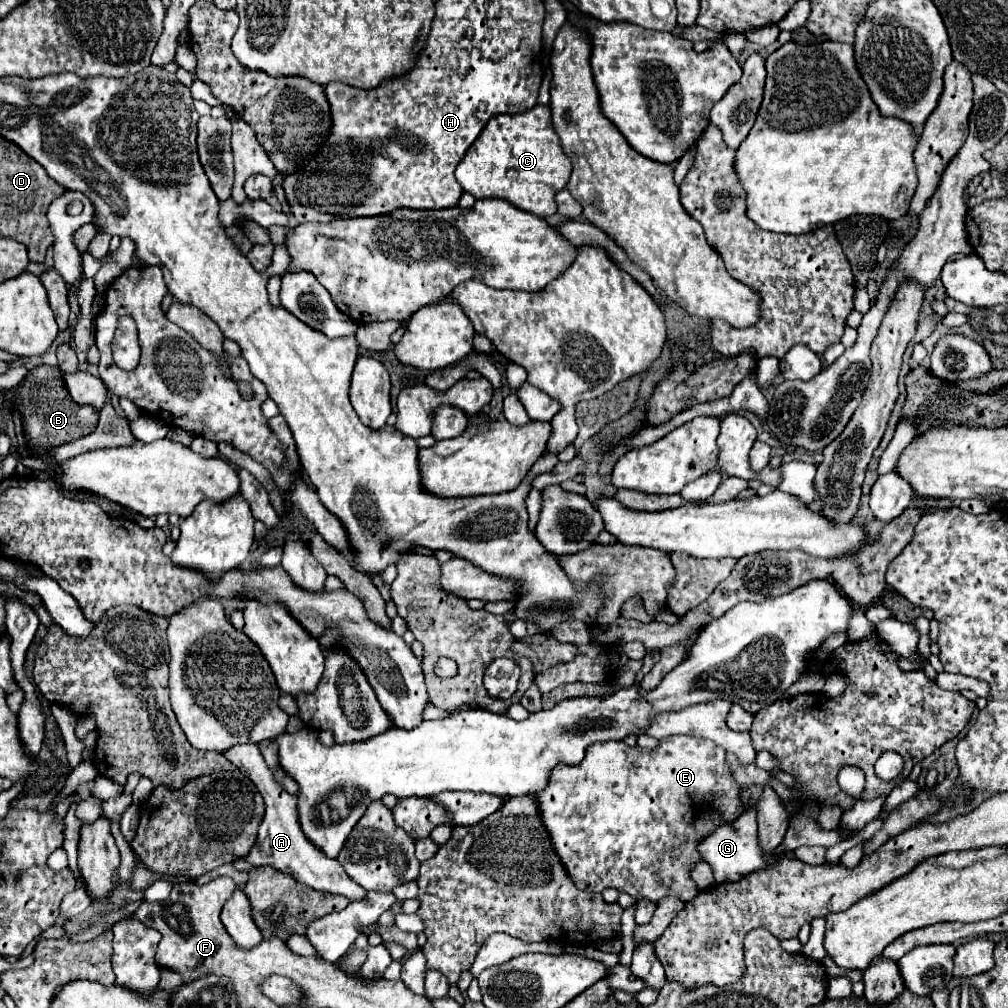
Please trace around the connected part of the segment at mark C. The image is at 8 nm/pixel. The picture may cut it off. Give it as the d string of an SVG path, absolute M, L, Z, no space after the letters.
M535 105L519 115L493 117L455 169L459 185L475 199L505 199L517 209L539 217L555 213L555 193L567 185L569 175L571 161L553 131L547 105Z

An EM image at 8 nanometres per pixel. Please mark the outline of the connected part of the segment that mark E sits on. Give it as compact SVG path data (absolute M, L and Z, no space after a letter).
M667 737L667 741L661 741L649 751L641 747L631 749L623 741L591 745L583 765L577 765L575 769L559 769L555 781L537 795L537 801L555 851L563 857L569 877L579 889L601 893L607 887L615 887L629 893L633 899L643 897L659 901L661 897L677 895L683 901L689 901L697 895L697 885L691 881L689 871L701 859L695 845L715 825L729 823L743 813L739 789L741 787L731 779L723 749L713 741Z

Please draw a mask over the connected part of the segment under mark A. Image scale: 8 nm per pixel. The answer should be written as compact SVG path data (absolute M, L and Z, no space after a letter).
M245 743L245 745L235 745L231 749L227 749L223 753L231 763L235 763L247 777L251 777L251 781L255 781L255 785L259 787L259 791L263 793L265 799L265 817L263 823L259 825L259 835L257 841L253 845L253 849L241 857L243 861L247 861L253 867L261 867L261 865L271 865L283 873L291 873L297 881L317 889L317 891L327 891L327 893L339 893L349 897L351 901L357 901L359 897L363 897L363 893L367 893L363 887L355 885L355 881L351 881L351 877L345 873L343 865L339 865L337 859L327 857L321 849L317 849L303 833L301 823L299 823L299 809L297 809L297 799L293 795L289 795L273 777L271 769L267 767L259 747L255 743Z

